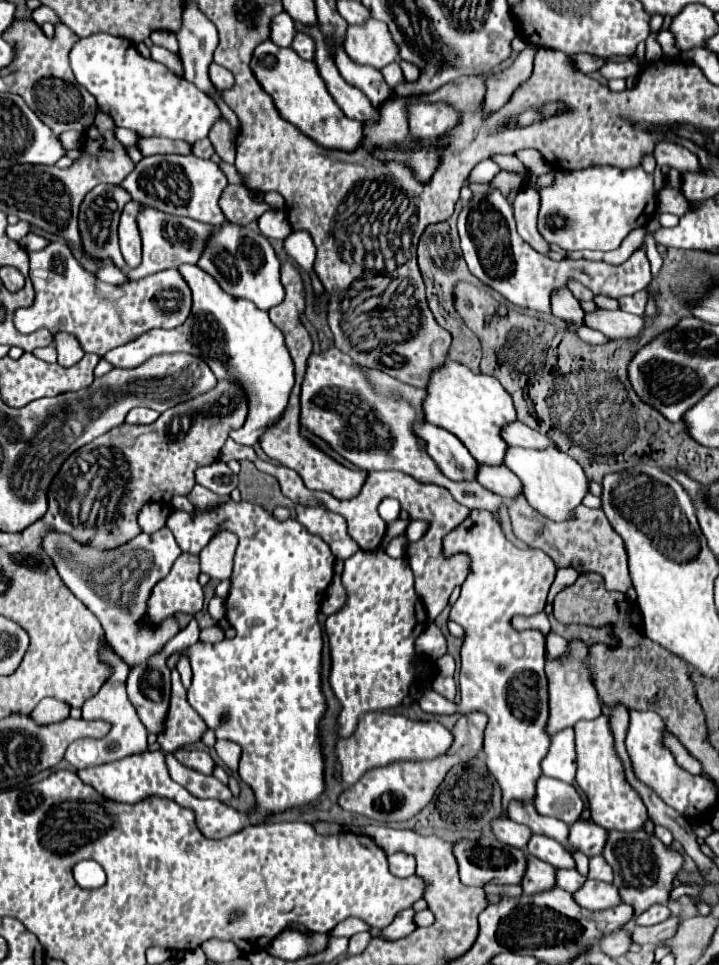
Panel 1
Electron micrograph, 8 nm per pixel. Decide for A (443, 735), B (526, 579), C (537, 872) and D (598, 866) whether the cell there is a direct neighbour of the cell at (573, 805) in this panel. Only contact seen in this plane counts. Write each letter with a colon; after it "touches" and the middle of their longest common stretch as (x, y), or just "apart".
A: apart
B: touches (535, 788)
C: apart
D: apart

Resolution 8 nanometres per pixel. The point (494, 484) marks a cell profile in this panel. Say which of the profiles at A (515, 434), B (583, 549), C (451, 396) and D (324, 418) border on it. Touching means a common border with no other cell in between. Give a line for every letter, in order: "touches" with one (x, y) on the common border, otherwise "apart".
A: apart
B: touches (515, 498)
C: touches (491, 466)
D: touches (490, 490)

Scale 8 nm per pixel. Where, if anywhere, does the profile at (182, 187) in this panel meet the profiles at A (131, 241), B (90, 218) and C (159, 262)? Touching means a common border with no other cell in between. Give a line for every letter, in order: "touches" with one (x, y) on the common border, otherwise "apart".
A: touches (137, 202)
B: touches (126, 190)
C: touches (180, 216)

